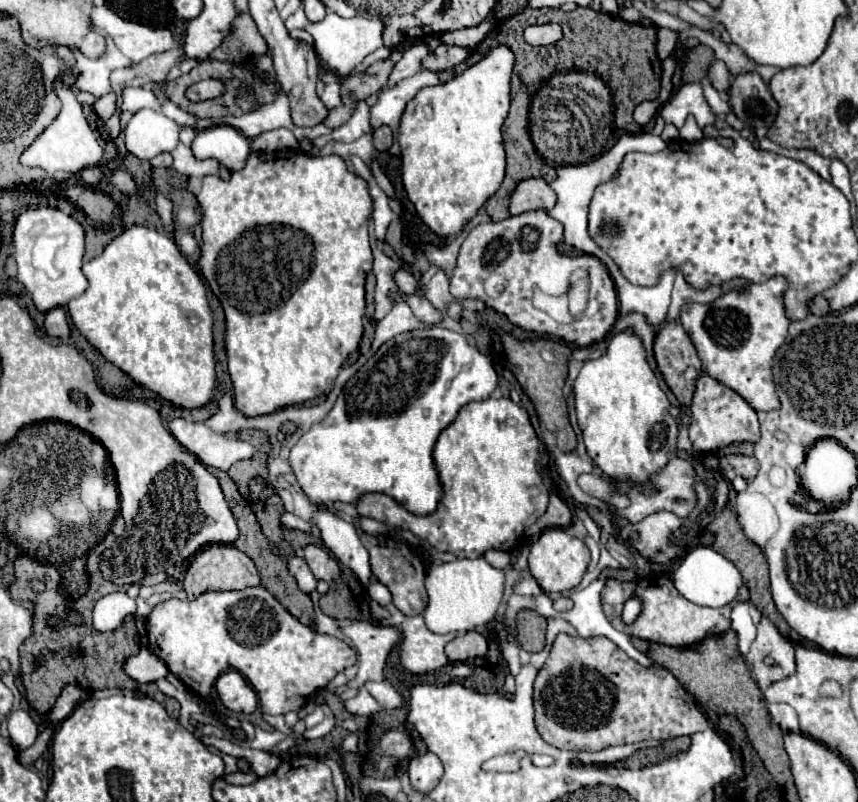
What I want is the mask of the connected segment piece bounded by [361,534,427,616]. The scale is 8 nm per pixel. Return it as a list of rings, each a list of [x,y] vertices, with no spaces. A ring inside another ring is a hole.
[[[363,534],[361,536],[363,546],[367,548],[369,556],[371,556],[371,572],[373,576],[385,584],[391,594],[393,594],[393,604],[407,616],[415,616],[415,614],[423,614],[423,610],[427,608],[427,590],[425,590],[425,566],[423,562],[409,550],[403,546],[383,546],[375,536]],[[425,596],[425,600],[423,600]]]

